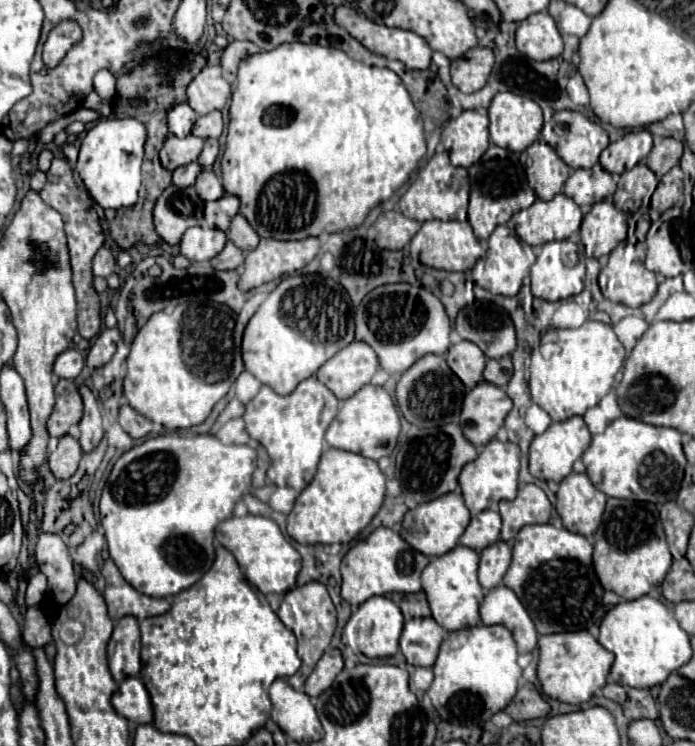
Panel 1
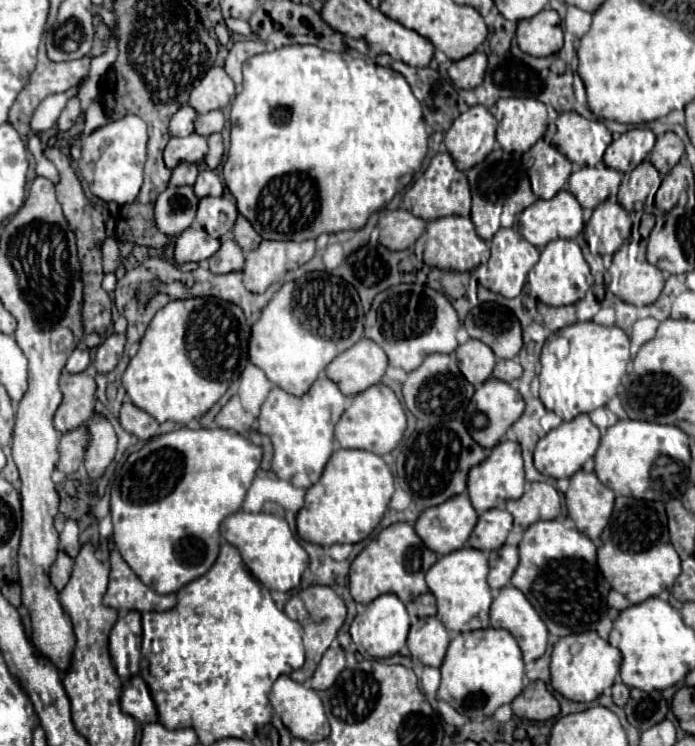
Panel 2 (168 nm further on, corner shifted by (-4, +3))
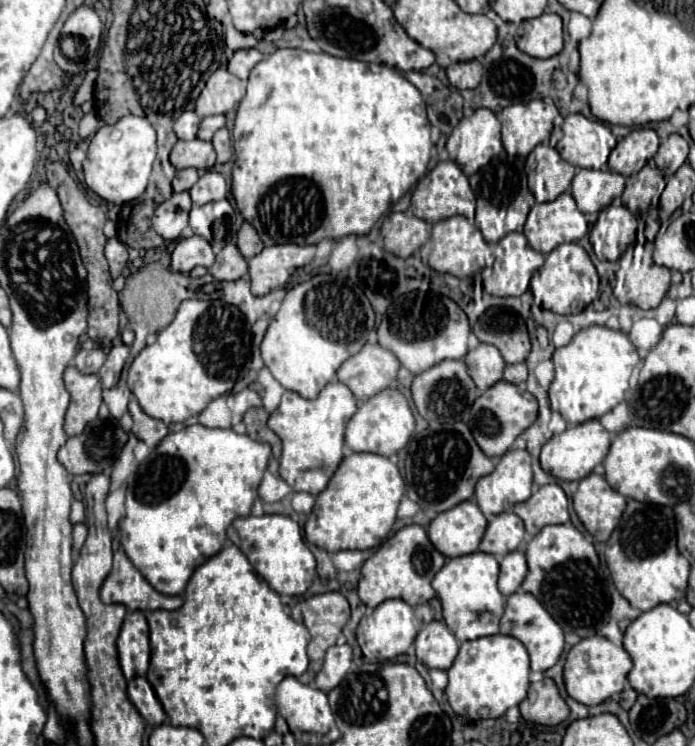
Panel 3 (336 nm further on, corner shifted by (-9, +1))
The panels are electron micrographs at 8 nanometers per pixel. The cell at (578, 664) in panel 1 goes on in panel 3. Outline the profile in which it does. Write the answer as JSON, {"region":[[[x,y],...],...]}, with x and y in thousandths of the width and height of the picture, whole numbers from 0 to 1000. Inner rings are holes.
{"region":[[[862,851],[845,854],[836,862],[830,862],[827,867],[822,867],[822,873],[816,878],[813,899],[810,899],[816,929],[827,940],[833,940],[833,942],[839,942],[845,948],[862,945],[871,937],[876,937],[876,934],[896,926],[908,894],[911,894],[908,881],[896,867],[891,867],[891,865],[885,865],[876,857],[862,854]]]}

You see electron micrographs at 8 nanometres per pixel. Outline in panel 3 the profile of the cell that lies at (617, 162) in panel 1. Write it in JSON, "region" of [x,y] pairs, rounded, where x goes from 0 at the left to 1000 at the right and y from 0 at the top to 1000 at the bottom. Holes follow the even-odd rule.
{"region":[[[914,173],[896,184],[875,212],[875,225],[899,237],[914,235],[945,205],[948,184],[940,173]]]}

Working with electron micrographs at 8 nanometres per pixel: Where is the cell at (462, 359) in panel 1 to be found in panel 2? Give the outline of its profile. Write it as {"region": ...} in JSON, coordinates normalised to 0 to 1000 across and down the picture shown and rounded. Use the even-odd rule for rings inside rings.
{"region":[[[673,454],[656,468],[656,481],[665,503],[682,516],[691,519],[705,503],[714,489],[714,476],[702,462],[688,454]]]}

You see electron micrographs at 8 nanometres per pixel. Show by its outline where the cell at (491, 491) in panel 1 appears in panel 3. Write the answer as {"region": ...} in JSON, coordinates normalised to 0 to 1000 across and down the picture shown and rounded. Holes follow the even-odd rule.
{"region":[[[753,602],[729,605],[712,631],[692,639],[683,653],[686,677],[698,690],[718,690],[738,685],[741,674],[753,674],[764,666],[764,615]]]}

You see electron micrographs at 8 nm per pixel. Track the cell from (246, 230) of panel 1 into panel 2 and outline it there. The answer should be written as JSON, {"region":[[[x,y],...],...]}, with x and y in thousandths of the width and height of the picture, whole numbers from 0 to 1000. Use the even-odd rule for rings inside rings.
{"region":[[[342,288],[342,294],[340,294],[337,320],[340,320],[340,326],[348,331],[351,339],[368,334],[368,328],[374,328],[374,323],[377,323],[377,318],[365,310],[365,304],[363,304],[363,302],[357,299],[357,294],[348,291],[348,288]]]}

